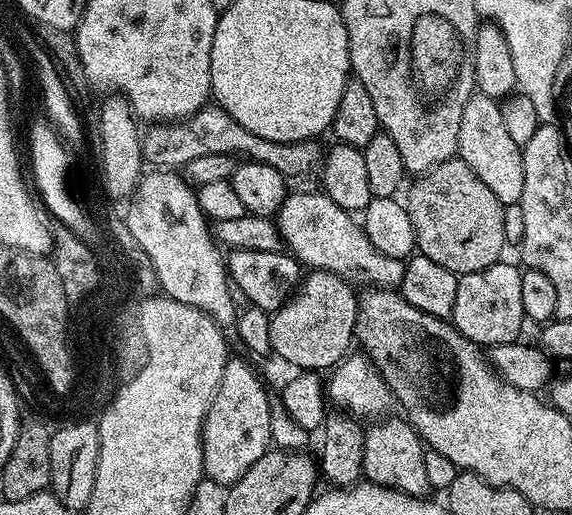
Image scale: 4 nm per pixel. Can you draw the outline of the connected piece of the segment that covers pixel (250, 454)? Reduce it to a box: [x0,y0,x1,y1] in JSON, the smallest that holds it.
[200,356,272,488]

